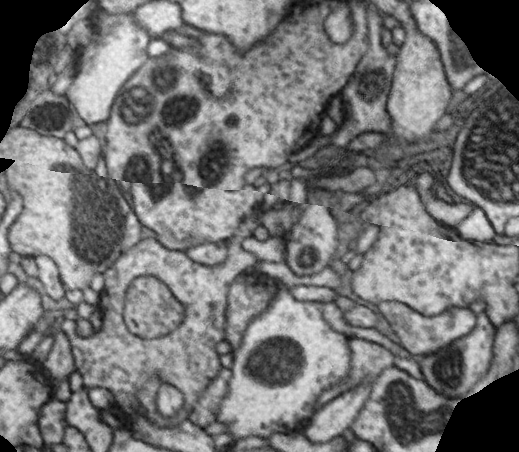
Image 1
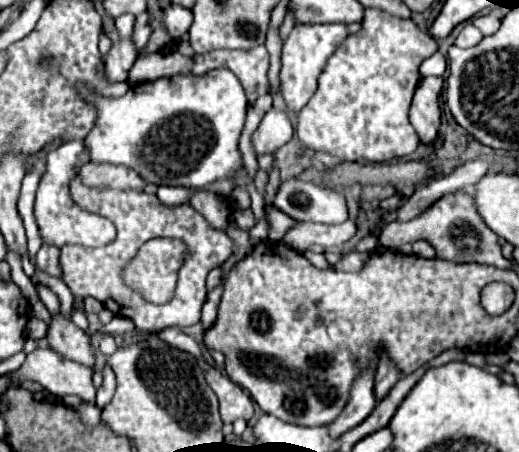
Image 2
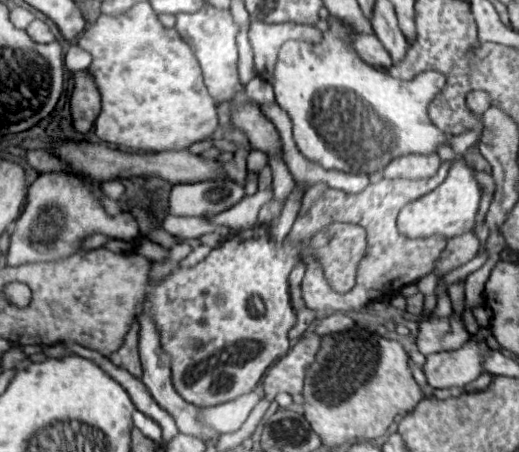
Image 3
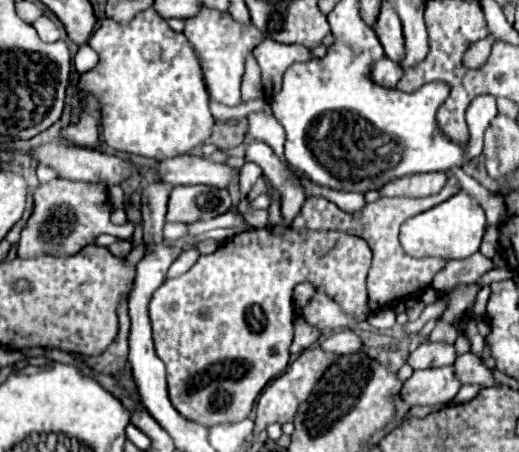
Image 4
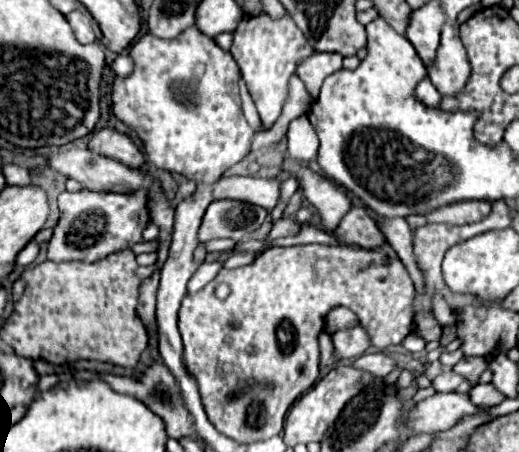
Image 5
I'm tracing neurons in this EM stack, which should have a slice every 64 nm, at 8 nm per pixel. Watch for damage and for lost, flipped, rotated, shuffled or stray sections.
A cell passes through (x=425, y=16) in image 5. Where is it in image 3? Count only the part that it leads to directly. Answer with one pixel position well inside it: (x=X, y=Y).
(x=387, y=32)

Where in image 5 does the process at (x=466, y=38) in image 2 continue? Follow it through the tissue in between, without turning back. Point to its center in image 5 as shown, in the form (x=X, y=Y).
(x=83, y=31)

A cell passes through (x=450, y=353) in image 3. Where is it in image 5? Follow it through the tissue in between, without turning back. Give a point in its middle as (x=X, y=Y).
(x=442, y=411)

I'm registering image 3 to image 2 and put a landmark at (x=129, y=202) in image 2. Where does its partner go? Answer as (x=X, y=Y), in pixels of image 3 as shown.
(x=391, y=187)

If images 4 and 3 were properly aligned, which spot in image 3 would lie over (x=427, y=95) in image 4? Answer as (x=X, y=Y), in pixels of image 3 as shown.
(x=423, y=85)

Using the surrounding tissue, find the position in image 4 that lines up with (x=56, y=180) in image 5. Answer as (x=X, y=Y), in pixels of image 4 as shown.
(x=26, y=172)

